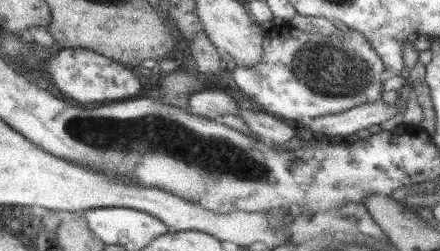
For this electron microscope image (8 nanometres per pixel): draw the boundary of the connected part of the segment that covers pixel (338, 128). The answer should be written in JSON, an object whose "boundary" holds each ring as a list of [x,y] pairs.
{"boundary":[[[382,99],[363,104],[341,113],[330,113],[312,117],[305,121],[311,123],[309,129],[325,135],[353,135],[369,125],[377,125],[406,109],[407,100],[400,99],[394,105],[388,105]]]}

